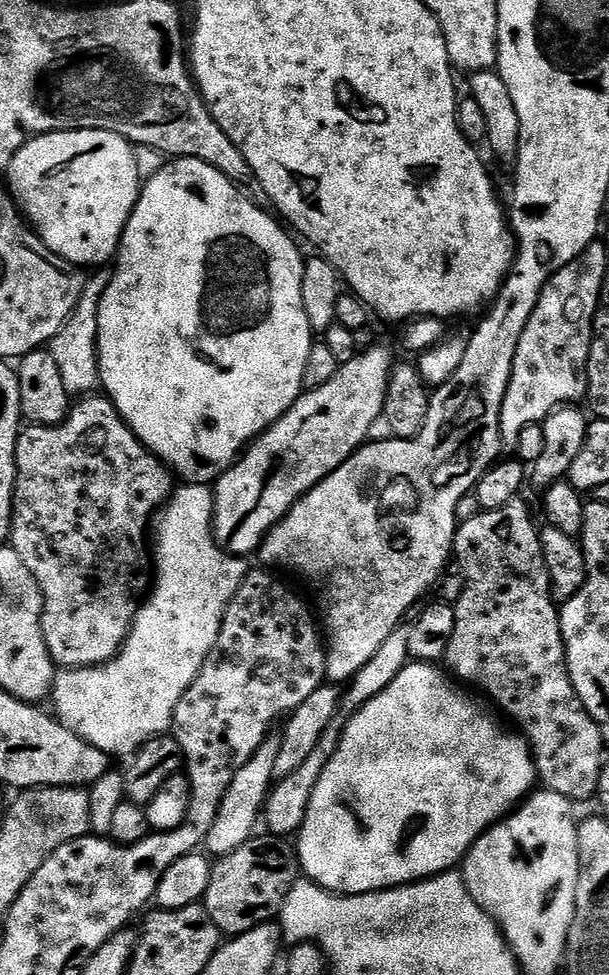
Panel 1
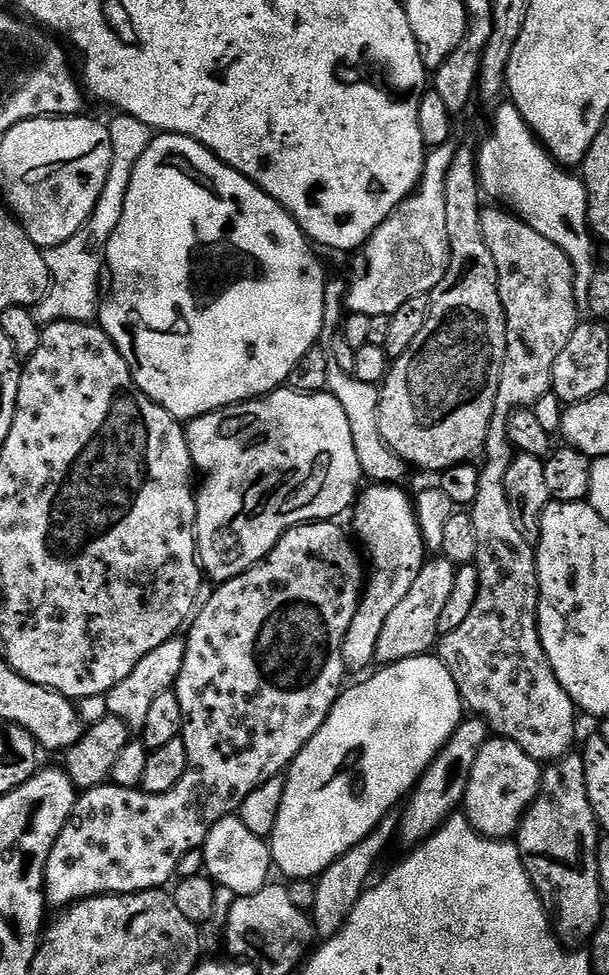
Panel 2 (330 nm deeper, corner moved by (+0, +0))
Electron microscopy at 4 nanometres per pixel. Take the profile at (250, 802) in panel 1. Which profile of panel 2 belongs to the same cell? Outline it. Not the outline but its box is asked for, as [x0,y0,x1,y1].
[202,814,274,897]

